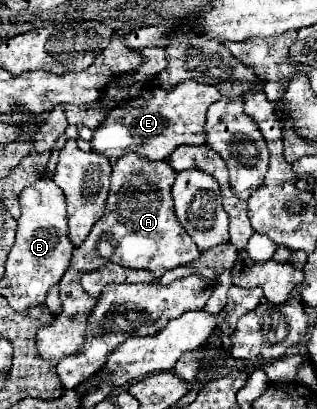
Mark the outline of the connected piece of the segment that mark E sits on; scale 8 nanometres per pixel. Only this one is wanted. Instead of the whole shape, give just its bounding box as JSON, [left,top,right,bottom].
[92,80,222,160]

